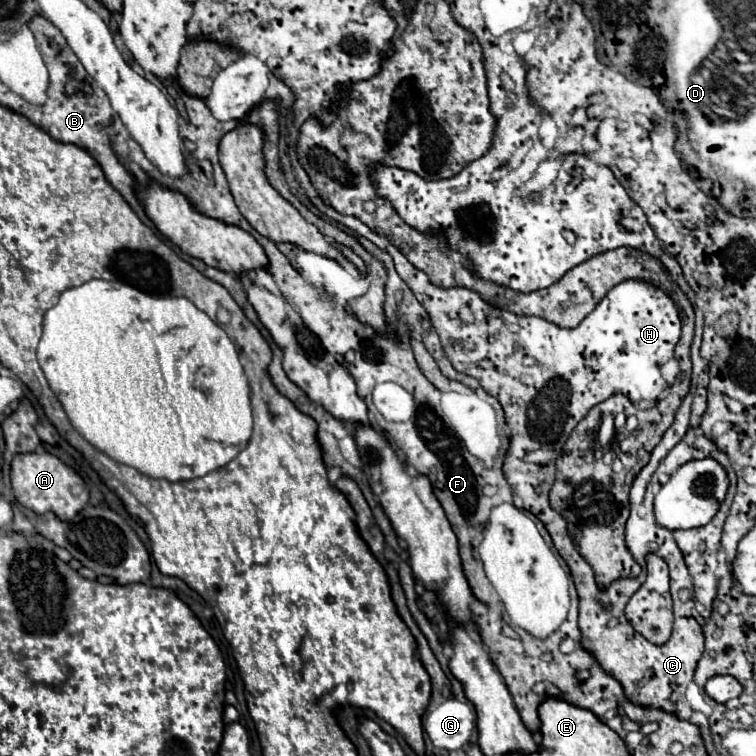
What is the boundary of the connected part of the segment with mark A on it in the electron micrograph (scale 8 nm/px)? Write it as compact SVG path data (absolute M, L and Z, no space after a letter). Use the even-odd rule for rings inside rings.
M48 452L15 455L11 461L9 477L15 499L35 513L51 511L57 515L57 519L73 519L89 501L89 489L83 479L71 467L67 467L63 461Z

